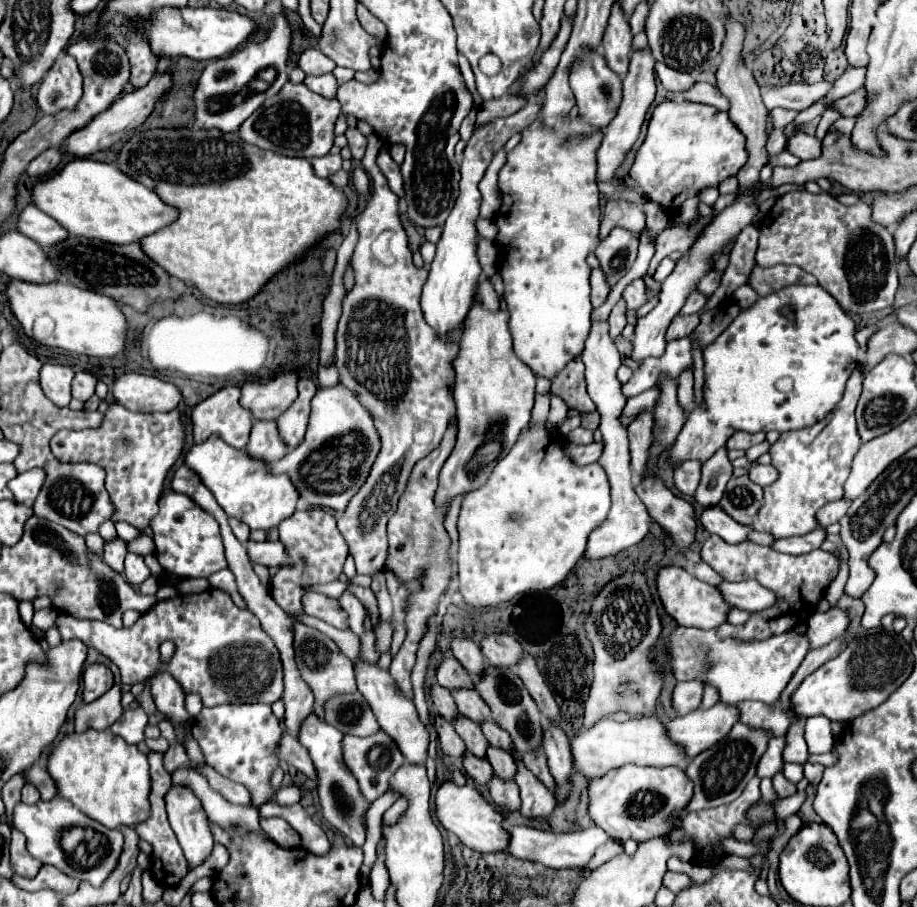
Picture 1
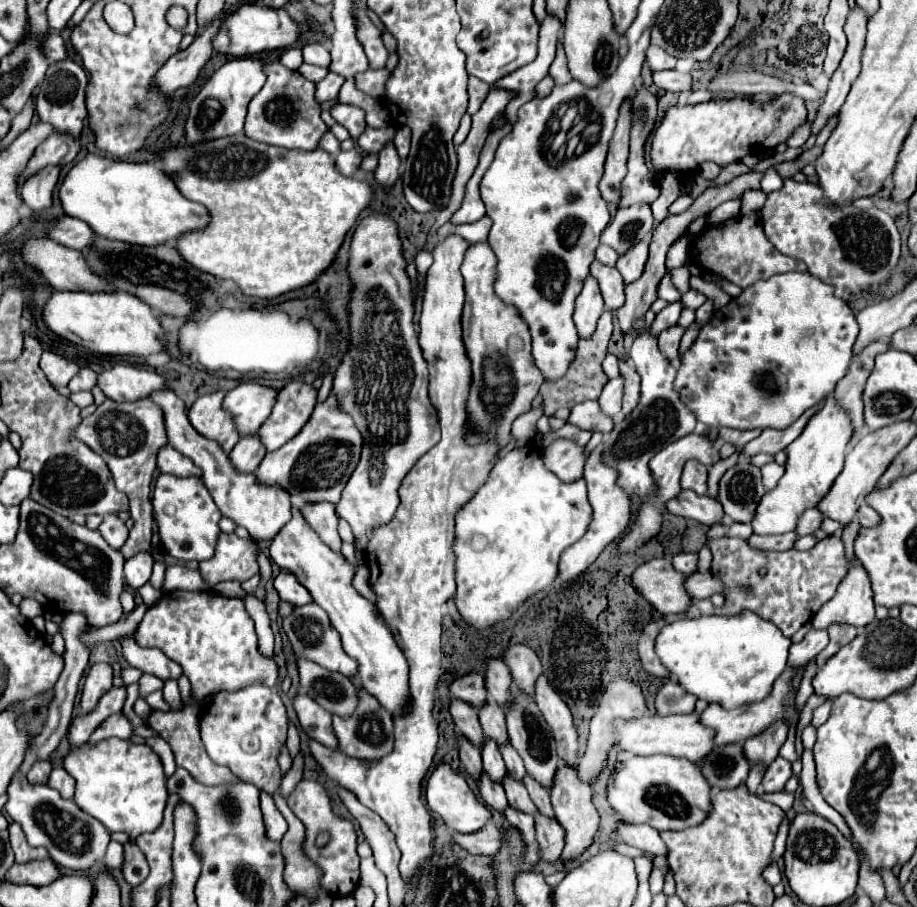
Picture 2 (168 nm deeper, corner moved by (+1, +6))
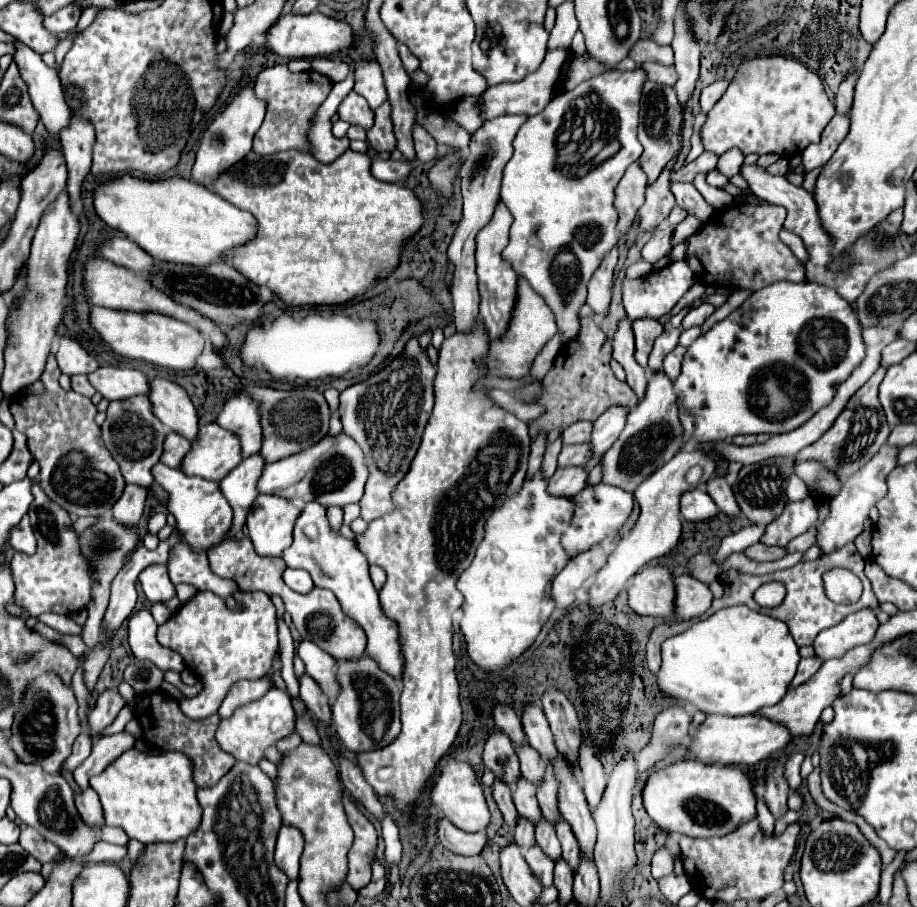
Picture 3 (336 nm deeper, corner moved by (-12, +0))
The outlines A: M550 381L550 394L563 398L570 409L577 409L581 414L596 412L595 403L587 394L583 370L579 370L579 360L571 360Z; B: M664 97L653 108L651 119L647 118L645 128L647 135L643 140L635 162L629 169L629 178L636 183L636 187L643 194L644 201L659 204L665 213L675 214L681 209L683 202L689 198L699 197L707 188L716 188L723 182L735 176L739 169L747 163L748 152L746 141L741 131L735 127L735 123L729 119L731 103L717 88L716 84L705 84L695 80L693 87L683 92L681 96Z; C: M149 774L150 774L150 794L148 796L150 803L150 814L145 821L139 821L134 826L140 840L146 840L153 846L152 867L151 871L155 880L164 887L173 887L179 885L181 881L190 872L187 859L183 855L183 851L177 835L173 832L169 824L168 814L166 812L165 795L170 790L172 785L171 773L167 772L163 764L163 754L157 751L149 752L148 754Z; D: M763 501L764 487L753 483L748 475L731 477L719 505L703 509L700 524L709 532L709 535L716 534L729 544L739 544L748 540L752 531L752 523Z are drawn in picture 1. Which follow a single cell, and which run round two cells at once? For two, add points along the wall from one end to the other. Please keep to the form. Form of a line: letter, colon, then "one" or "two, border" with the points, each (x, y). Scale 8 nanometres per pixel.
A: one
B: two, border (680, 96), (691, 101), (707, 103), (721, 111), (727, 112)
C: one
D: two, border (718, 506), (732, 519), (751, 525)

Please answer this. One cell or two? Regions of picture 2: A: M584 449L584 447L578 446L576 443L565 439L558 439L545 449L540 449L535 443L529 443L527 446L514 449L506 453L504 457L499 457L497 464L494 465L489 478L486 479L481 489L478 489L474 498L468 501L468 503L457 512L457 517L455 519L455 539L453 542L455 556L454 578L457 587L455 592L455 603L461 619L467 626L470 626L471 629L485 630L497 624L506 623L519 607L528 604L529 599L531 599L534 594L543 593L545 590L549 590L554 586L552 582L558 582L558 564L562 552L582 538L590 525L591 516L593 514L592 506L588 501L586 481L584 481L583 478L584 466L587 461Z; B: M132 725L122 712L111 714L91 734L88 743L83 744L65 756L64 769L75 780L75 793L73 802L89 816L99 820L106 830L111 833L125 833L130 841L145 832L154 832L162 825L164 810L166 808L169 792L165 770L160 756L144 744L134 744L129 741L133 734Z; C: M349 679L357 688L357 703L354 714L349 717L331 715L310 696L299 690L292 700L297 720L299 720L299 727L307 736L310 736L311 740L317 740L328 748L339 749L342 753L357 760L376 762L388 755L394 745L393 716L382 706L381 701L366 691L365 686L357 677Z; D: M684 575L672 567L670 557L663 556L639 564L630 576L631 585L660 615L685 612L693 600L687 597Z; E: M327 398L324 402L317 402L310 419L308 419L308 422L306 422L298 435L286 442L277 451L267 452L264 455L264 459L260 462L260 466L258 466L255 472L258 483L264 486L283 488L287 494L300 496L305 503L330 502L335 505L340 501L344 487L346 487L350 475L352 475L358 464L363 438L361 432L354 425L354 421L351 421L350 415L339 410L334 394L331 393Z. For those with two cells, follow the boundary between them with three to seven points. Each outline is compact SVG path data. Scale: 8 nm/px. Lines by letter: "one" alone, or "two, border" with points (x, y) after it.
A: two, border (540, 449), (539, 453), (543, 464), (560, 480), (571, 482), (582, 478)
B: two, border (128, 740), (112, 736), (95, 743), (88, 743)
C: two, border (332, 715), (332, 728), (337, 739), (337, 748)
D: one
E: one

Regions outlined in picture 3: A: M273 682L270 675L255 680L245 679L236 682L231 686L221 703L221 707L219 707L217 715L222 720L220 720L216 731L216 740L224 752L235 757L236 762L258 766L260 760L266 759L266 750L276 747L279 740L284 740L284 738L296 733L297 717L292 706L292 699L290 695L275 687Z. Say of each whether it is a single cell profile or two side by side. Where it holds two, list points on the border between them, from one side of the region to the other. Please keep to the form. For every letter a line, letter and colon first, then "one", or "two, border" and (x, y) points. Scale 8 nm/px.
A: two, border (274, 687), (269, 689), (260, 698), (239, 705), (228, 717), (222, 719)

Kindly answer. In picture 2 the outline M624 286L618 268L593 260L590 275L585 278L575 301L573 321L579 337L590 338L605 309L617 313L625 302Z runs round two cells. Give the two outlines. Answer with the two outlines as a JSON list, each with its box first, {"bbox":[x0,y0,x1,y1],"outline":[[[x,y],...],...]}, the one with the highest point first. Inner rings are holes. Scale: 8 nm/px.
[{"bbox":[590,259,625,313],"outline":[[[595,259],[590,265],[590,273],[600,285],[605,309],[617,313],[625,302],[625,283],[618,268],[606,266]]]},{"bbox":[573,273,605,338],"outline":[[[591,273],[585,278],[582,290],[575,301],[573,321],[576,325],[579,337],[590,338],[596,330],[596,325],[603,311],[605,304],[602,298],[600,285]]]}]

